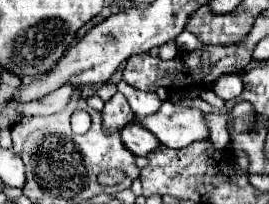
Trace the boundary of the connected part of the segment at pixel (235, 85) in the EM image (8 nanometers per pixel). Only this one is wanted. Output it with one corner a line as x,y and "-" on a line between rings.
227,73
227,75
221,75
215,83
213,83
213,91
223,99
223,101
229,101
229,99
237,99
241,93
243,93
243,81
237,73

